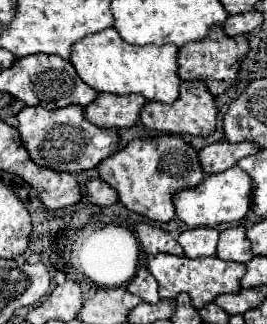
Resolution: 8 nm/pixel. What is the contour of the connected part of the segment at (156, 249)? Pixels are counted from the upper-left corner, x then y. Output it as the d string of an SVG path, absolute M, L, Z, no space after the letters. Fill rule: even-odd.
M139 223L137 225L137 237L139 237L147 255L157 255L157 253L183 255L181 245L177 243L177 239L171 233L163 231L159 227L153 227L149 223Z

